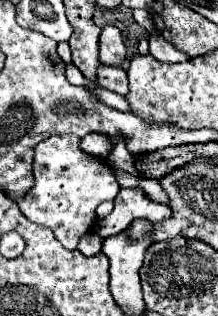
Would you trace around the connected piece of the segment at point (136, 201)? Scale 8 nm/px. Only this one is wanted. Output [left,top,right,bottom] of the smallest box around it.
[95,189,171,239]

